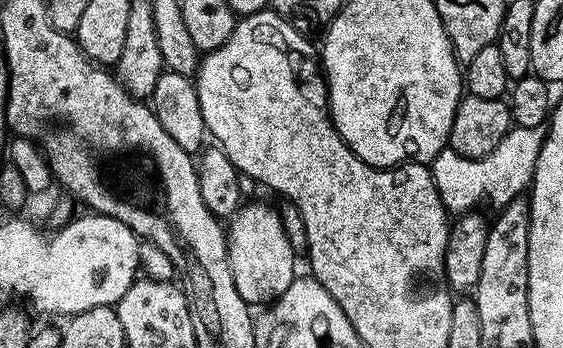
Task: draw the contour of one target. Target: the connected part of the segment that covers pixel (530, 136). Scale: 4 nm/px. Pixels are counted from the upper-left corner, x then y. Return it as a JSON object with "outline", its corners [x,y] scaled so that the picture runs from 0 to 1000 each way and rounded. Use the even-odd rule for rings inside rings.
{"outline":[[[911,365],[902,374],[892,411],[861,451],[822,451],[805,428],[790,425],[766,463],[767,511],[778,537],[778,560],[789,598],[803,618],[840,609],[858,578],[869,578],[879,595],[902,589],[940,540],[952,489],[952,460],[966,417],[964,368],[931,371]]]}

